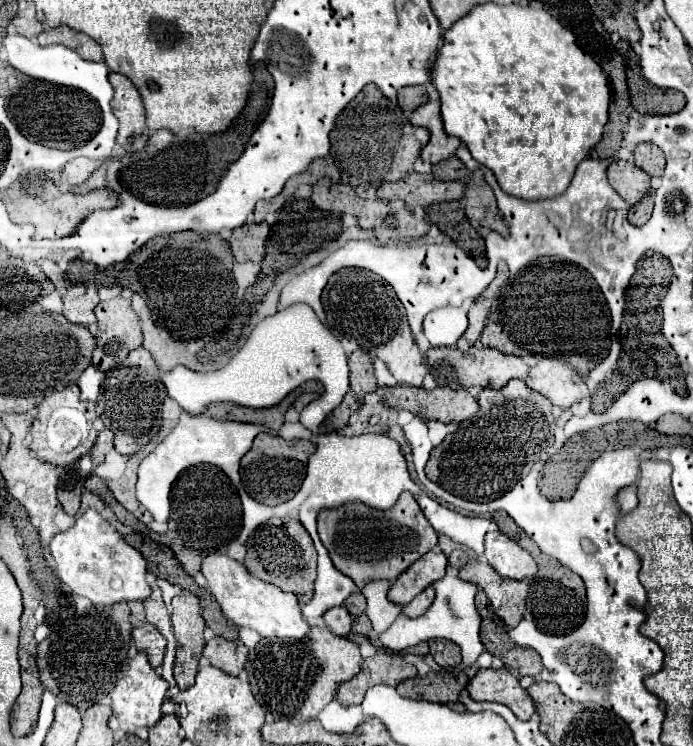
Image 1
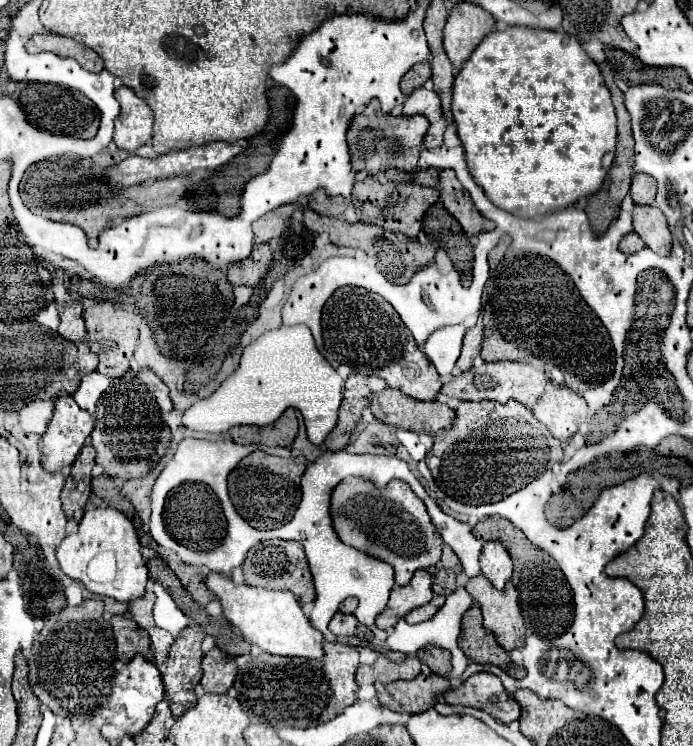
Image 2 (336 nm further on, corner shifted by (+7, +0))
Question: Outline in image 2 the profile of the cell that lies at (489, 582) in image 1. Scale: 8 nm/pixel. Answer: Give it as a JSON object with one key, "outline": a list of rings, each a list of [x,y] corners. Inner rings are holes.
{"outline":[[[474,576],[466,590],[482,608],[484,628],[494,632],[502,648],[514,650],[524,644],[524,618],[518,606],[518,592],[510,582],[504,590],[496,590],[486,576]]]}

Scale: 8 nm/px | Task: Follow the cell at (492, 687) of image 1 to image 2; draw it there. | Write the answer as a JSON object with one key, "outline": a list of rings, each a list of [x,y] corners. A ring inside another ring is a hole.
{"outline":[[[490,672],[472,674],[460,688],[454,688],[444,694],[448,704],[474,706],[488,712],[492,718],[510,724],[520,718],[520,706],[512,696],[508,696],[502,680]]]}

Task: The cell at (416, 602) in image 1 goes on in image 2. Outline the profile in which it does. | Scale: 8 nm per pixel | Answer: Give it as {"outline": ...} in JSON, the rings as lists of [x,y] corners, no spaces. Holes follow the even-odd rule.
{"outline":[[[434,596],[428,604],[418,606],[418,608],[414,608],[412,612],[408,612],[408,614],[404,616],[404,620],[410,622],[410,624],[420,624],[420,622],[432,618],[432,616],[442,608],[442,604],[444,604],[444,596]]]}

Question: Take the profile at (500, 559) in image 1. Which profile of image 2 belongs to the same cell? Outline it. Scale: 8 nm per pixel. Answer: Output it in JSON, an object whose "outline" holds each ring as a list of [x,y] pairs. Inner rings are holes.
{"outline":[[[484,542],[480,552],[482,574],[500,590],[512,578],[512,558],[500,542]]]}

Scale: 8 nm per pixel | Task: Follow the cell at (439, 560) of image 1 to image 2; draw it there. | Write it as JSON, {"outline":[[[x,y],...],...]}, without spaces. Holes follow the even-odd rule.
{"outline":[[[416,570],[410,584],[392,588],[388,606],[376,616],[376,626],[382,628],[382,630],[392,628],[410,610],[430,602],[432,596],[434,596],[434,592],[432,592],[430,574],[426,570]]]}

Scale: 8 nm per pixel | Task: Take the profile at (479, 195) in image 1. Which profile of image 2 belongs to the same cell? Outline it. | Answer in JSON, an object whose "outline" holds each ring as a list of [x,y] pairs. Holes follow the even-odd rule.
{"outline":[[[452,170],[440,172],[440,200],[444,208],[462,224],[462,230],[468,238],[494,228],[494,224],[476,210],[468,192],[462,188]]]}

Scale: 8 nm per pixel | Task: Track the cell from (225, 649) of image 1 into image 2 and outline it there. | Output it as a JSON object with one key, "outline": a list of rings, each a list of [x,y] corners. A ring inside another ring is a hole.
{"outline":[[[212,648],[208,654],[204,654],[202,670],[204,676],[200,684],[204,686],[206,692],[216,692],[216,694],[226,694],[226,690],[234,684],[234,678],[238,674],[236,658],[222,652],[220,648]]]}

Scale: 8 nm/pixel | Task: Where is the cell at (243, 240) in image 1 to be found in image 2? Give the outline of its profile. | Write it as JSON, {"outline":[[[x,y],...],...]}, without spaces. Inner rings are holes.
{"outline":[[[254,244],[252,254],[246,260],[228,266],[228,282],[232,286],[256,286],[260,276],[266,272],[272,260],[272,252],[268,244]]]}

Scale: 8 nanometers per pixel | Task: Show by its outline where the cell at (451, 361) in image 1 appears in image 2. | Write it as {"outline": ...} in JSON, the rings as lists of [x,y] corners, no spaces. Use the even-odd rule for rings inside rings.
{"outline":[[[484,362],[480,368],[470,368],[466,372],[460,372],[452,376],[450,382],[442,386],[442,394],[458,398],[458,400],[496,400],[496,402],[508,402],[510,398],[526,404],[528,408],[536,402],[536,398],[546,388],[546,376],[544,372],[536,370],[534,366],[526,362]]]}

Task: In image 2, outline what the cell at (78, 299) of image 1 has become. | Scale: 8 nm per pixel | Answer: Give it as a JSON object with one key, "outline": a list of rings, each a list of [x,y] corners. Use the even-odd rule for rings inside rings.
{"outline":[[[56,272],[54,280],[52,280],[52,288],[54,288],[54,298],[58,304],[58,312],[60,312],[60,328],[58,332],[72,340],[72,342],[80,342],[86,336],[86,326],[84,326],[84,318],[82,318],[82,302],[74,300],[68,292],[68,288],[62,282],[62,274]]]}

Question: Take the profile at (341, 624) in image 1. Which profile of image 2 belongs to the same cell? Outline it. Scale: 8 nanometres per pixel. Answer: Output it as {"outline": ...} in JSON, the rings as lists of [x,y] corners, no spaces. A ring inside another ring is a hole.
{"outline":[[[336,612],[334,618],[330,620],[330,632],[338,638],[342,636],[354,636],[356,632],[356,626],[358,626],[358,620],[354,614],[344,614],[344,612]]]}

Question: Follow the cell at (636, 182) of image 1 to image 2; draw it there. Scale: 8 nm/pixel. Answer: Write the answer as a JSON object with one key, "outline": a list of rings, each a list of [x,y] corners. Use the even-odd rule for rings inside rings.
{"outline":[[[634,204],[632,218],[634,218],[634,232],[646,242],[646,246],[656,254],[662,254],[662,256],[668,254],[672,238],[670,238],[670,230],[664,220],[664,214],[654,206]]]}

